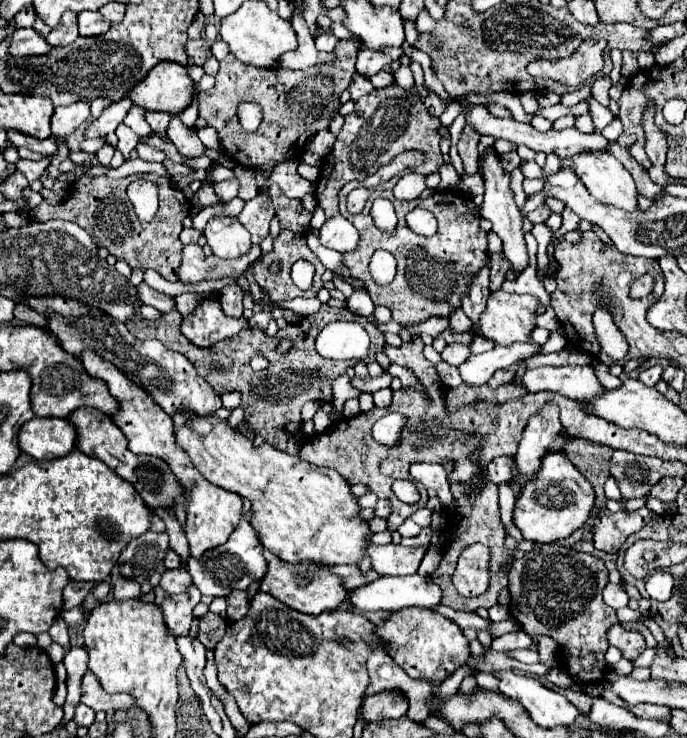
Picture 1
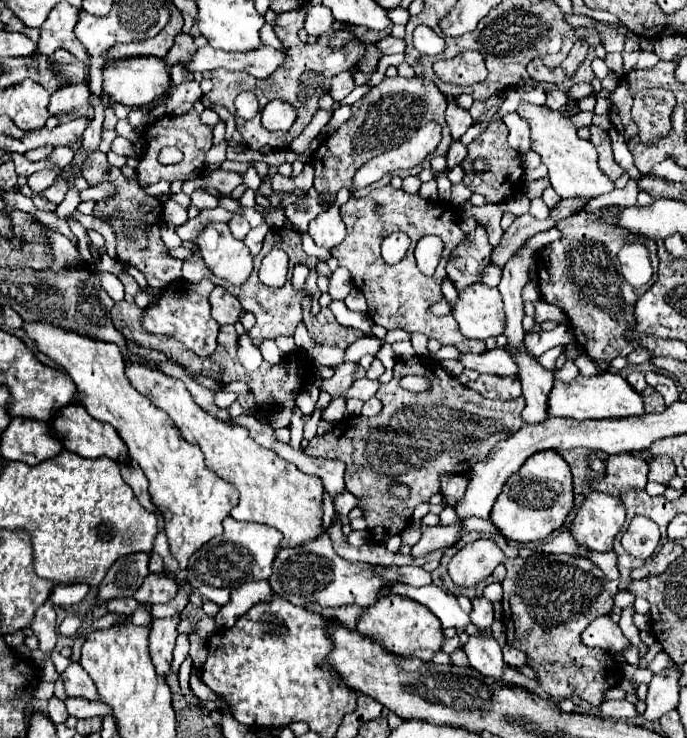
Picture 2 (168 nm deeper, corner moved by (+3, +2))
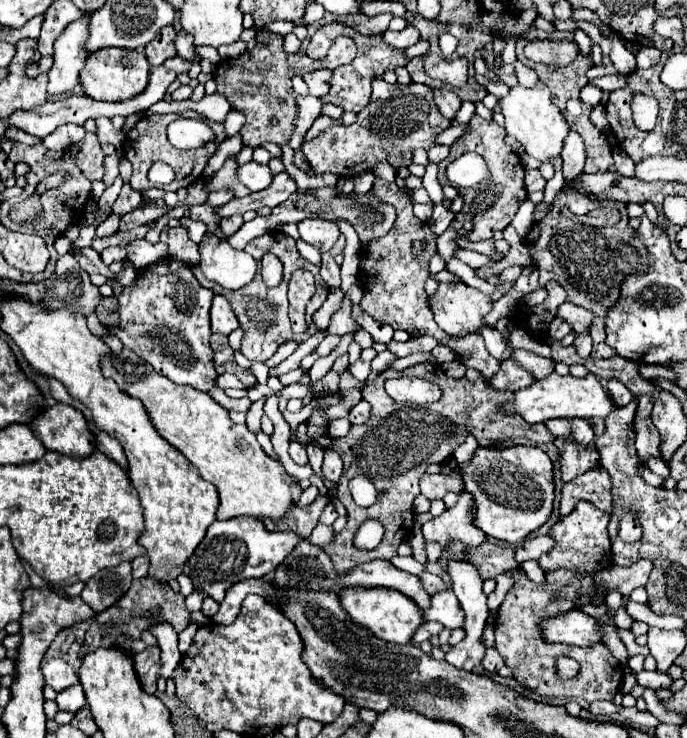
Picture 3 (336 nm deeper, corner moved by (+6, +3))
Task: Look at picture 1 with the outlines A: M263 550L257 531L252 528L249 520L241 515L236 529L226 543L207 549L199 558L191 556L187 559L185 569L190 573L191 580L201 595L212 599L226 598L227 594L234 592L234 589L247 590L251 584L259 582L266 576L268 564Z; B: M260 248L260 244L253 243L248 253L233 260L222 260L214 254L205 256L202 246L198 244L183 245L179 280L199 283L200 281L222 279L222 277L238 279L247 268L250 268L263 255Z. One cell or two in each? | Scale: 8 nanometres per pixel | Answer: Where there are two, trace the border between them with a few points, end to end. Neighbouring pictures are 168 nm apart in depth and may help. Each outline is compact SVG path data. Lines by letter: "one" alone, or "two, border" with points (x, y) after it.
A: one
B: one

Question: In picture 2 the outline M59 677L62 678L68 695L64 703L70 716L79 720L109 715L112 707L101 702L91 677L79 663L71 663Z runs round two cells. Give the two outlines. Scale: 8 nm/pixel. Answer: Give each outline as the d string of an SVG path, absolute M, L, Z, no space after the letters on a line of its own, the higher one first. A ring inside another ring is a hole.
M71 663L60 676L64 682L68 697L79 697L91 701L100 701L98 691L92 683L91 677L79 663Z
M68 697L64 703L69 715L76 717L77 720L97 716L102 718L103 716L109 715L109 711L112 708L100 701L91 701L79 697Z

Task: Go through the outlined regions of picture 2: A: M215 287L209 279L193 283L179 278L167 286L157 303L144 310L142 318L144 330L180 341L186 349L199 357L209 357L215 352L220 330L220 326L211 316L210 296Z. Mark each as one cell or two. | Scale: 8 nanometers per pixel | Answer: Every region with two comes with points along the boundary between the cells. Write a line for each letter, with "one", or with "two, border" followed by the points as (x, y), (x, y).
A: one

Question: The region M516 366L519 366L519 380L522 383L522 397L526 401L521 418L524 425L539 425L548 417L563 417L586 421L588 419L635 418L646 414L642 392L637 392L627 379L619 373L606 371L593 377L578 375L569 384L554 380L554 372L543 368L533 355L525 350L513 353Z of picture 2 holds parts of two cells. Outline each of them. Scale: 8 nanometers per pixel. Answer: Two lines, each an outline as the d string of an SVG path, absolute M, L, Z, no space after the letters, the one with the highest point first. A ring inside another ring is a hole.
M525 350L513 353L519 366L522 397L526 401L521 418L524 425L539 425L548 418L548 396L554 385L554 372L543 368L533 355Z
M606 371L593 377L578 375L569 384L554 380L553 388L548 396L548 417L563 417L586 421L588 419L621 419L635 418L646 414L642 392L637 392L627 379L619 373Z

